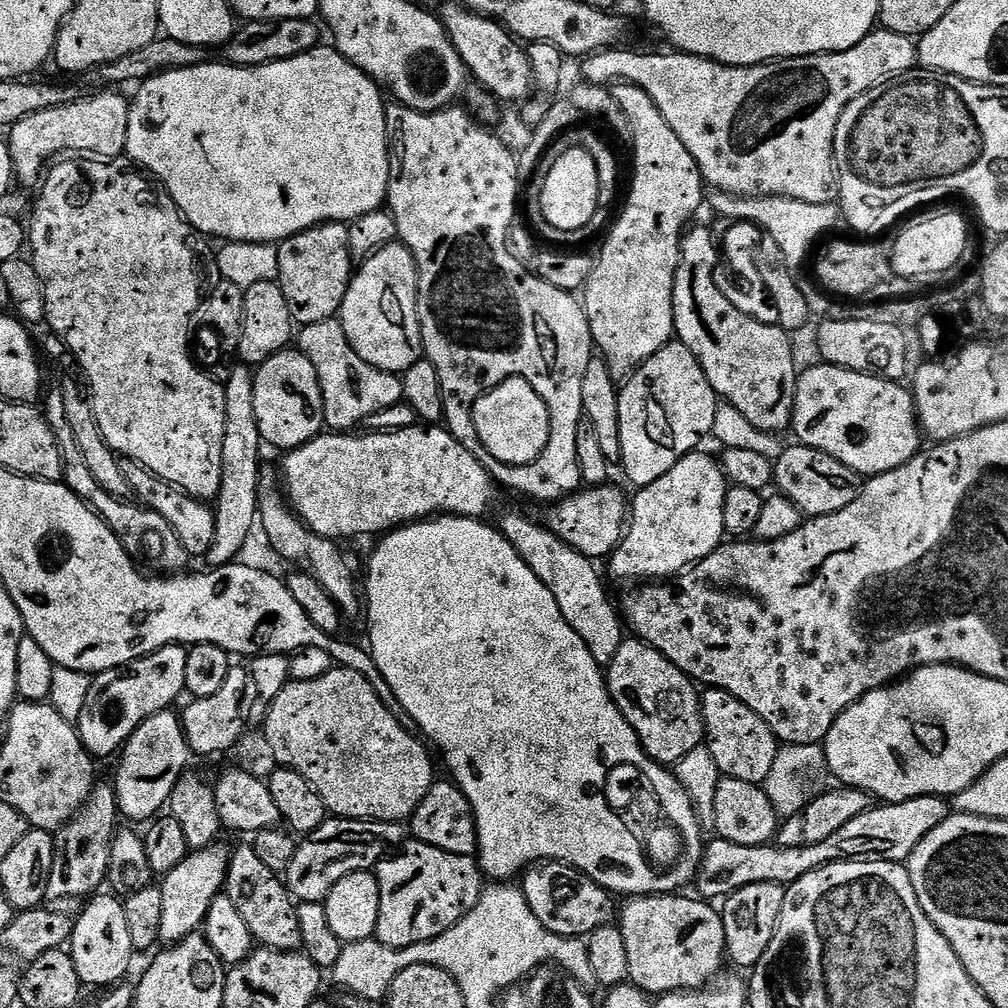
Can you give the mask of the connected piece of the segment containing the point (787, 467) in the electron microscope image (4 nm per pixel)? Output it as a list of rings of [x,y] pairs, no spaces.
[[[799,442],[793,445],[793,448],[785,447],[774,461],[774,484],[779,495],[790,498],[805,517],[834,514],[860,496],[862,477],[859,472],[850,470],[850,466],[838,462],[838,458],[830,458],[830,454],[822,454],[822,450],[808,448]]]

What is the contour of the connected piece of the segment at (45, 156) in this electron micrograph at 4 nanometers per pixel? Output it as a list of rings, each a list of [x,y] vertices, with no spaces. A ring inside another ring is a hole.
[[[116,90],[101,92],[104,92],[101,96],[85,95],[73,104],[58,106],[54,110],[38,110],[38,114],[30,114],[22,118],[22,122],[12,125],[6,143],[12,170],[19,183],[21,180],[24,184],[39,185],[50,162],[61,154],[71,153],[68,152],[71,148],[76,151],[73,153],[91,153],[96,158],[120,158],[125,155],[129,101],[123,100]]]

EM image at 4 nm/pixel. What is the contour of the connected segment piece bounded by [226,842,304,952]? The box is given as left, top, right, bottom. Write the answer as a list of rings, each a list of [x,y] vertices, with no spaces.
[[[245,842],[228,861],[228,882],[226,894],[230,902],[242,914],[246,926],[250,926],[257,945],[273,948],[279,952],[294,952],[303,945],[304,935],[298,922],[297,905],[288,891],[288,885],[270,866],[262,863],[262,858],[253,850],[251,843]]]

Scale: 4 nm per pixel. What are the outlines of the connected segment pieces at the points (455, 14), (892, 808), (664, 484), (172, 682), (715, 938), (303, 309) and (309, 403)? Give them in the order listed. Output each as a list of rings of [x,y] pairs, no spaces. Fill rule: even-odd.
[[[460,2],[446,5],[444,12],[442,11],[442,19],[444,28],[448,31],[448,36],[454,42],[471,77],[475,81],[477,79],[476,82],[485,91],[499,101],[509,100],[515,106],[532,96],[534,83],[525,45],[504,29],[504,25],[489,16],[471,12]]]
[[[919,796],[897,804],[881,803],[879,806],[873,806],[817,845],[804,845],[801,848],[783,848],[775,843],[742,846],[738,842],[716,838],[713,839],[713,844],[711,841],[704,849],[704,860],[700,864],[694,888],[697,888],[696,892],[704,898],[727,898],[746,886],[762,882],[785,886],[793,884],[798,882],[798,878],[845,858],[876,857],[904,862],[916,849],[918,842],[922,842],[922,838],[926,838],[926,834],[930,834],[930,830],[938,827],[949,814],[950,804],[945,797]]]
[[[704,450],[683,456],[674,470],[666,470],[658,482],[635,493],[630,527],[607,561],[607,575],[616,580],[664,582],[705,560],[726,536],[723,507],[729,487],[723,463],[717,457],[707,456]]]
[[[182,644],[162,646],[150,655],[138,658],[120,668],[97,672],[85,698],[85,706],[78,721],[80,741],[93,758],[115,757],[129,738],[154,714],[167,712],[172,703],[186,692],[186,660],[188,648]]]
[[[660,893],[627,897],[618,910],[618,926],[629,955],[629,981],[651,996],[705,987],[723,971],[722,962],[725,963],[727,948],[721,911],[717,907],[712,908],[705,899],[684,895],[688,894]]]
[[[333,222],[307,228],[278,244],[278,283],[297,325],[326,322],[339,317],[346,290],[352,284],[354,261],[348,224]]]
[[[285,350],[259,365],[254,372],[254,414],[258,414],[260,439],[267,447],[291,450],[321,435],[326,428],[324,399],[314,362],[299,350]]]

